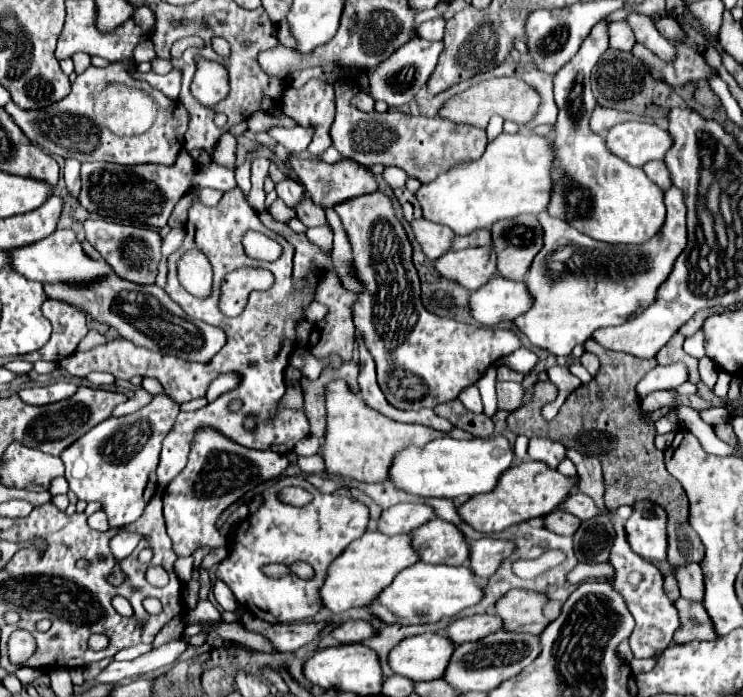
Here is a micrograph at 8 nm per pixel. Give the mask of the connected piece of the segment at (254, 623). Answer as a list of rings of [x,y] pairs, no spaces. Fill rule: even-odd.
[[[239,609],[239,613],[241,613],[241,621],[245,623],[245,627],[249,627],[251,631],[257,631],[257,633],[269,637],[273,641],[273,645],[275,645],[277,651],[297,651],[303,645],[307,645],[313,639],[317,639],[319,633],[327,627],[327,623],[324,622],[271,625],[267,621],[261,621],[261,619],[253,617],[245,609]]]

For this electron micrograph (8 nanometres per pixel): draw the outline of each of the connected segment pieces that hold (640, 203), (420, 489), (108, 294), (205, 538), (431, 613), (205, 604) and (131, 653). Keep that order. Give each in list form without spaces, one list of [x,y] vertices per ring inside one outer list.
[[[609,21],[597,23],[577,55],[555,75],[555,103],[559,107],[559,117],[553,141],[557,147],[557,161],[551,173],[553,195],[547,211],[597,241],[611,245],[641,245],[663,227],[663,191],[645,175],[643,169],[613,155],[605,145],[605,139],[589,129],[591,111],[597,107],[591,93],[591,69],[609,47],[607,25]]]
[[[441,437],[425,447],[407,447],[405,451],[399,451],[393,459],[389,477],[393,483],[413,495],[421,497],[459,497],[467,495],[473,497],[477,493],[489,493],[501,473],[511,469],[515,465],[515,453],[509,447],[509,441],[505,437],[473,437],[473,439],[451,439]]]
[[[115,273],[101,283],[93,283],[87,287],[67,287],[67,285],[43,285],[47,297],[69,303],[71,307],[79,307],[85,315],[91,315],[95,321],[113,327],[119,335],[137,347],[145,347],[151,351],[159,351],[163,355],[181,357],[185,361],[209,361],[225,345],[225,333],[213,325],[201,323],[173,303],[165,289],[157,285],[137,285],[117,277]]]
[[[199,427],[193,435],[185,469],[167,485],[163,495],[163,513],[167,533],[173,541],[173,551],[179,557],[187,557],[199,547],[213,549],[226,546],[226,537],[216,527],[219,515],[247,491],[265,481],[279,479],[287,465],[289,461],[285,455],[279,455],[275,451],[247,449],[233,443],[231,439],[225,439],[225,435],[213,427]]]
[[[415,563],[407,567],[393,579],[393,583],[369,605],[369,611],[383,619],[385,623],[397,625],[425,625],[437,623],[445,617],[457,617],[463,609],[477,605],[483,599],[483,587],[479,587],[477,577],[467,565],[429,565],[429,563]]]
[[[200,600],[197,603],[196,609],[191,610],[185,620],[192,624],[201,622],[220,623],[221,615],[210,601]]]
[[[139,644],[136,646],[129,647],[127,649],[121,650],[113,657],[116,661],[129,661],[133,660],[152,649],[152,644]]]

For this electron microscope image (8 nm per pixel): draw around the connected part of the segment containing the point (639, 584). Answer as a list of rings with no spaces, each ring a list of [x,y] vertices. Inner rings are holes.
[[[609,513],[609,519],[611,519],[613,531],[615,531],[615,541],[613,541],[613,549],[611,549],[611,557],[609,557],[615,567],[613,585],[621,595],[625,595],[627,607],[629,607],[631,615],[635,617],[635,629],[629,637],[629,645],[637,659],[653,657],[655,653],[665,651],[669,647],[669,643],[673,643],[673,631],[679,627],[679,615],[677,615],[675,605],[667,599],[667,595],[663,591],[663,575],[659,573],[659,569],[651,561],[645,561],[643,557],[633,553],[633,549],[627,543],[625,529],[621,523],[615,521],[613,513]]]

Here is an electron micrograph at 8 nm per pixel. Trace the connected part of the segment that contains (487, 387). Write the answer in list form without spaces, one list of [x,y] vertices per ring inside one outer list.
[[[489,367],[487,373],[475,383],[479,393],[481,393],[481,399],[483,399],[483,405],[485,405],[485,411],[489,417],[497,411],[497,399],[495,399],[495,369]]]

